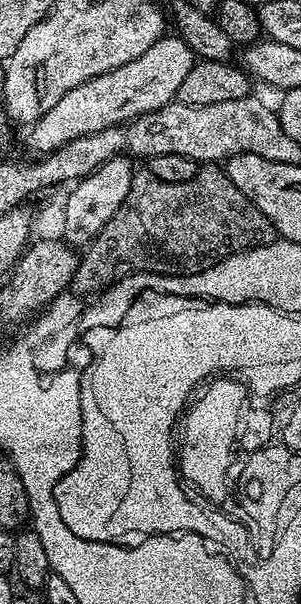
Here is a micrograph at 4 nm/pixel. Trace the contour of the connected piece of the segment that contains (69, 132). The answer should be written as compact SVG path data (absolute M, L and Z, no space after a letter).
M167 33L161 39L157 39L152 45L152 49L144 49L136 61L128 61L128 65L120 65L120 69L112 69L100 77L92 77L84 81L84 85L76 85L48 113L44 113L38 119L38 122L29 128L30 147L39 156L49 155L50 152L68 145L70 141L76 141L85 135L100 133L109 127L121 127L132 119L138 119L141 115L153 115L164 105L175 102L178 97L180 84L184 77L188 77L188 69L192 69L196 62L196 56L191 47L185 43L181 35L177 33Z

